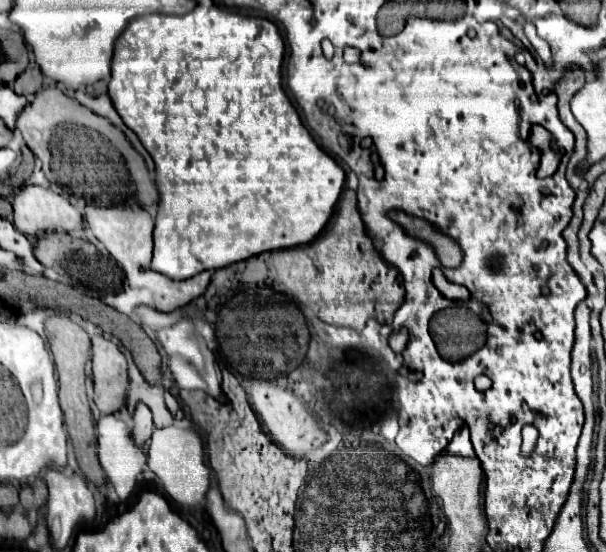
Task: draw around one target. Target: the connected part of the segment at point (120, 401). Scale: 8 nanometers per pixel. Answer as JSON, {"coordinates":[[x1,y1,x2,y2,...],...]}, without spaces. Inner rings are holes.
{"coordinates":[[103,334,93,336,93,382,95,404,103,414,113,414,125,404,127,360,119,346]]}

